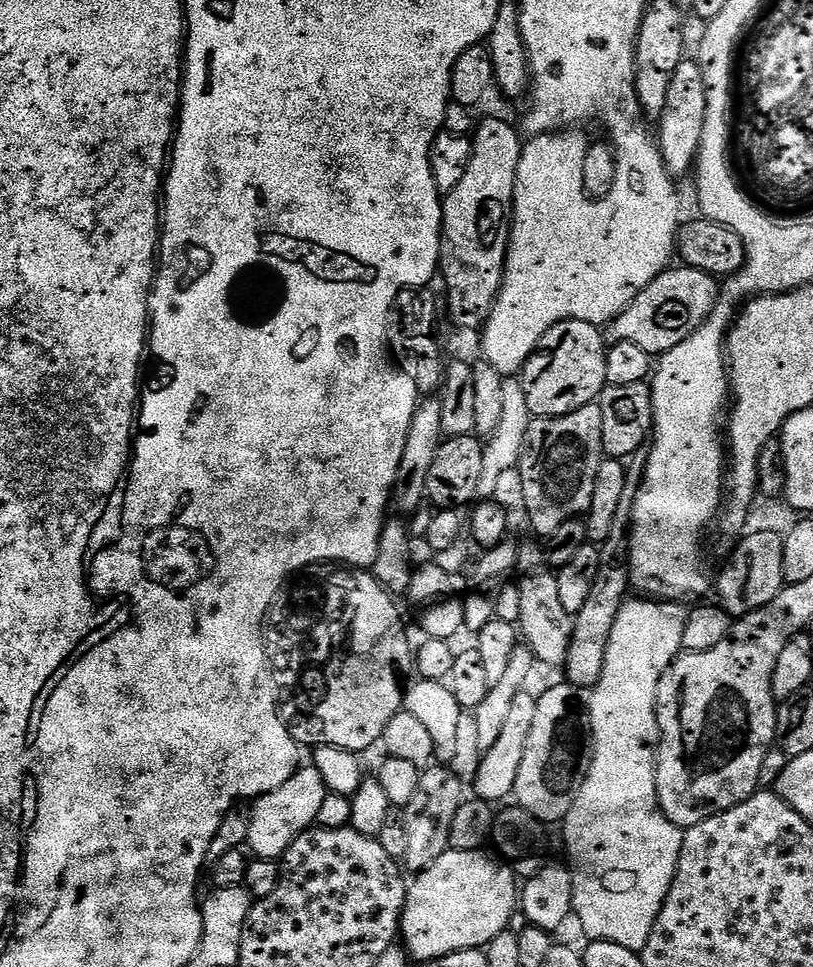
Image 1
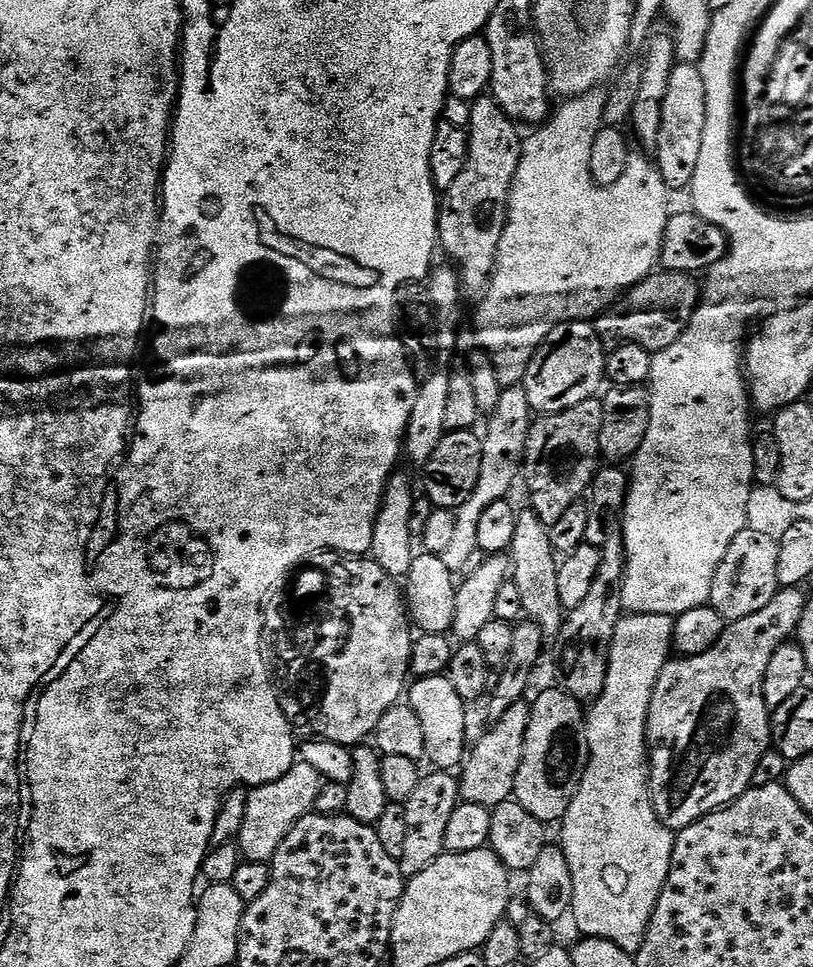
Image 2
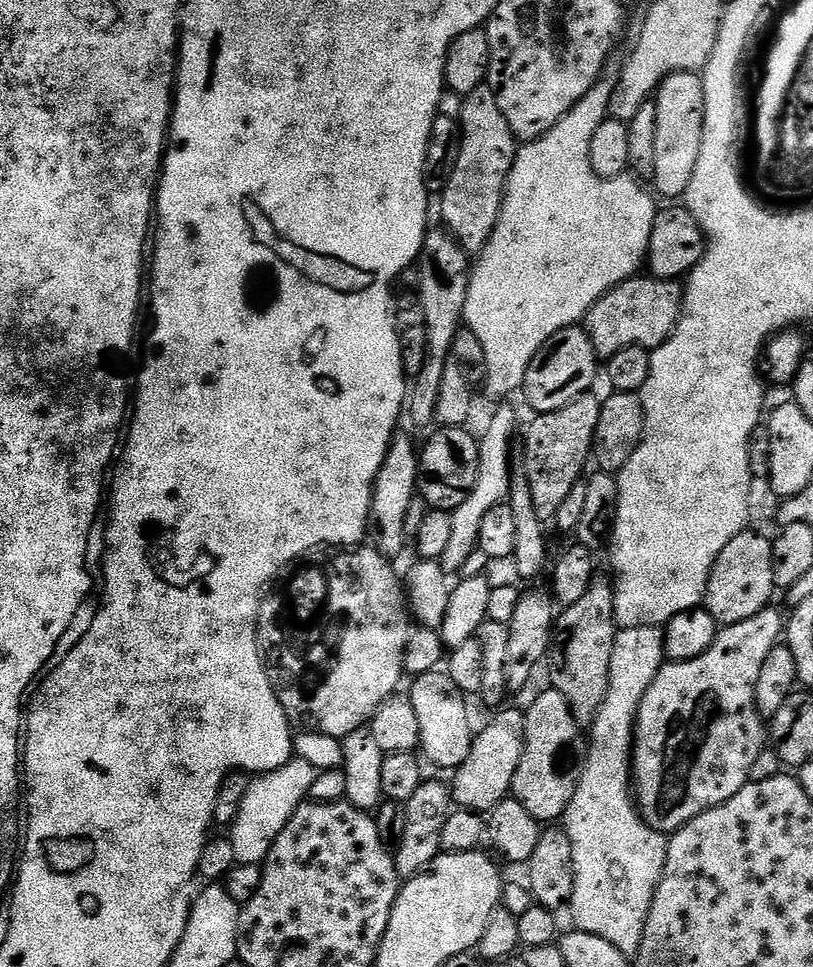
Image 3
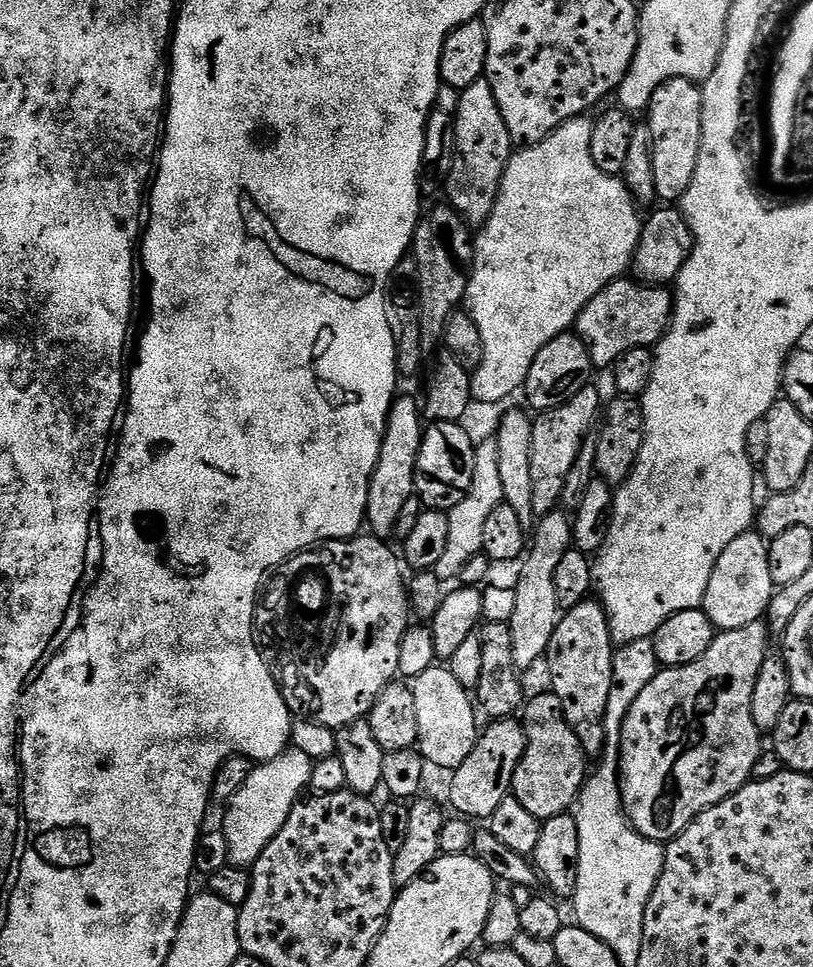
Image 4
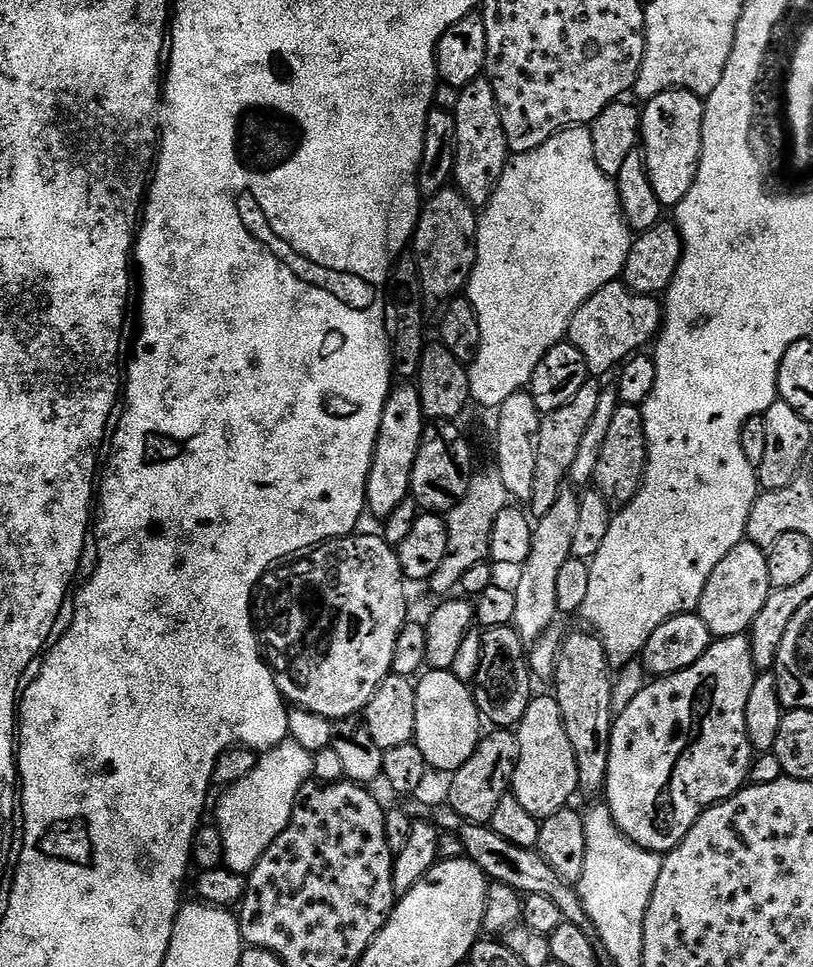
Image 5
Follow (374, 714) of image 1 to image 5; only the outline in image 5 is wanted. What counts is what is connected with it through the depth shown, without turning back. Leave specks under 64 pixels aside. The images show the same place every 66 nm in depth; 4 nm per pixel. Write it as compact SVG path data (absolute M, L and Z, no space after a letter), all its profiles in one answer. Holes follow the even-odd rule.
M353 534L340 539L340 628L336 628L336 644L332 644L332 656L320 664L320 672L312 676L312 689L308 691L308 704L312 704L312 712L322 714L331 721L363 713L374 690L378 690L381 682L392 672L394 645L409 619L408 608L404 605L406 581L400 560L396 557L396 548L388 544L383 535L360 535Z

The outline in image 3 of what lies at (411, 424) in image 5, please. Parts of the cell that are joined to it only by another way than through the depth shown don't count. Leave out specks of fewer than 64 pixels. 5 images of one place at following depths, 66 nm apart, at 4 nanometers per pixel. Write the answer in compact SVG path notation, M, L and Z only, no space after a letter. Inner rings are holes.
M397 434L392 438L392 444L388 448L386 458L382 462L382 470L378 470L376 487L372 490L372 513L368 519L370 525L370 540L381 554L389 558L397 558L404 552L404 547L409 547L410 538L406 534L406 510L410 510L410 502L418 494L418 485L422 469L420 467L420 452L418 444L415 444L408 436Z

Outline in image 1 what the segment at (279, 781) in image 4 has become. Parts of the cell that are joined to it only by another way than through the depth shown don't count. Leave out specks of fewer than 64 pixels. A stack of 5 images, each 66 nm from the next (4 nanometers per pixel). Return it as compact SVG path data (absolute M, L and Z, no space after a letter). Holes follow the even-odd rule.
M301 766L290 779L282 782L282 786L278 786L278 790L270 790L270 794L259 796L250 808L252 817L247 847L251 855L279 861L290 842L316 824L318 809L322 807L322 802L326 802L328 793L328 787L322 782L322 774L318 774L314 767Z

